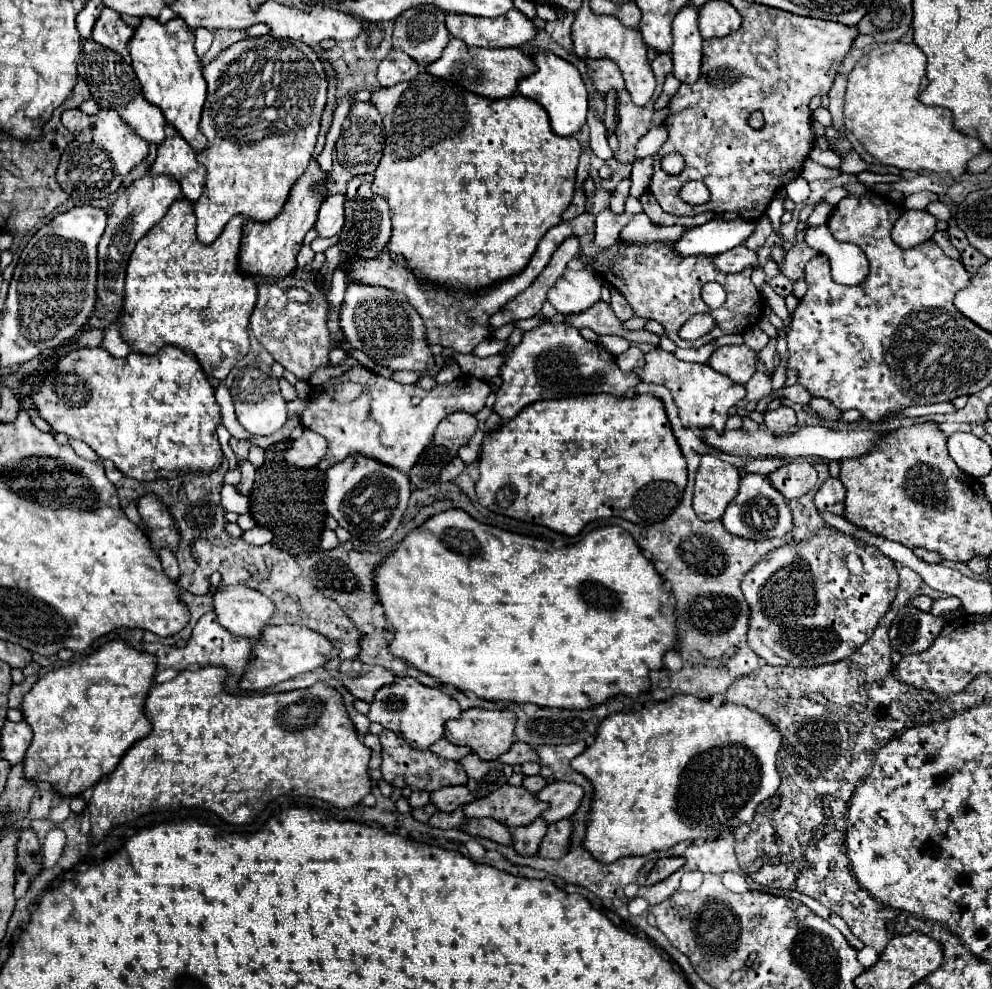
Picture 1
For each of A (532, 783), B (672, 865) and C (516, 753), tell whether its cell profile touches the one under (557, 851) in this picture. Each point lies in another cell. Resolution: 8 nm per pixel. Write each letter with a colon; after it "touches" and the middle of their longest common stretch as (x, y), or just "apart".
A: apart
B: apart
C: apart

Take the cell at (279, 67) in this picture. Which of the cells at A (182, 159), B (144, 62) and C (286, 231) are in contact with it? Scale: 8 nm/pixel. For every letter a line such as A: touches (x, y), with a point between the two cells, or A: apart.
A: touches (205, 175)
B: touches (202, 111)
C: touches (286, 199)

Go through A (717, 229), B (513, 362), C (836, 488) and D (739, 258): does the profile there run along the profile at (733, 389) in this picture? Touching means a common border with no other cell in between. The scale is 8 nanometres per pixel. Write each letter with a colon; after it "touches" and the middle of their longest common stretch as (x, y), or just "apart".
A: apart
B: touches (637, 375)
C: apart
D: apart

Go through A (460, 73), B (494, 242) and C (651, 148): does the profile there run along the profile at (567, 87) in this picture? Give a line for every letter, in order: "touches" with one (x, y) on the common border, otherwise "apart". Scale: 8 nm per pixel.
A: touches (526, 74)
B: touches (547, 114)
C: apart

